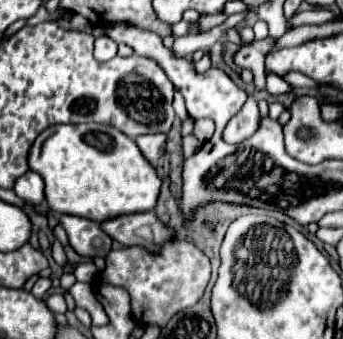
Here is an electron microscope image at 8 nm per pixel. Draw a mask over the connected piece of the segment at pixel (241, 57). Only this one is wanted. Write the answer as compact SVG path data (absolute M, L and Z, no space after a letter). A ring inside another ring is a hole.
M258 40L250 46L242 46L234 54L234 64L238 68L246 68L254 74L254 90L260 92L266 88L266 72L264 72L264 54L274 44L274 40Z

